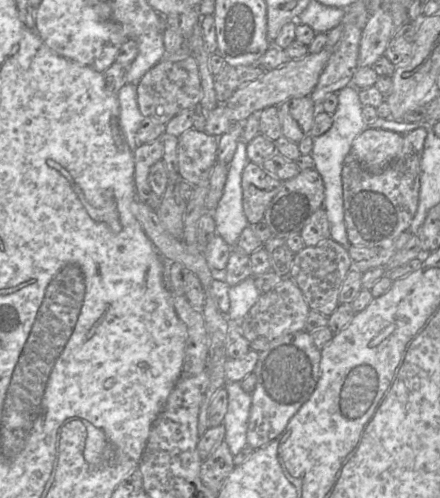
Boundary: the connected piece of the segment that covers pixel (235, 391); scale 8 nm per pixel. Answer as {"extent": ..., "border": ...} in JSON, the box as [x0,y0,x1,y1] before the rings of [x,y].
{"extent":[223,382,252,456],"border":[[[227,382],[228,408],[223,420],[226,430],[224,441],[233,456],[247,446],[247,428],[252,405],[252,394],[245,392],[240,382]]]}

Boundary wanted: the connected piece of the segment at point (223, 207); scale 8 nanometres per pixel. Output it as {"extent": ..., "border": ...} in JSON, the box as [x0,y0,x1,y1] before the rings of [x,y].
{"extent":[213,142,249,248],"border":[[[238,142],[234,157],[228,165],[226,183],[213,213],[216,233],[234,248],[242,231],[249,225],[243,210],[242,173],[248,163],[247,143]]]}

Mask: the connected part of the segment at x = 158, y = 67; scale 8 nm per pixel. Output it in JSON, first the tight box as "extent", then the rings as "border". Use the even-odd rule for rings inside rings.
{"extent":[137,56,203,123],"border":[[[193,56],[182,61],[163,59],[150,69],[137,84],[137,103],[144,118],[167,123],[187,109],[199,107],[203,97],[198,64]]]}

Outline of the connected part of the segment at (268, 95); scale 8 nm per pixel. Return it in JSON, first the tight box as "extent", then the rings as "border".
{"extent":[225,48,331,123],"border":[[[323,48],[318,53],[307,54],[301,59],[289,60],[284,65],[265,72],[257,80],[241,86],[225,103],[228,109],[228,116],[233,123],[243,123],[255,112],[261,112],[271,106],[278,107],[288,99],[310,96],[319,81],[330,55],[331,51]]]}

